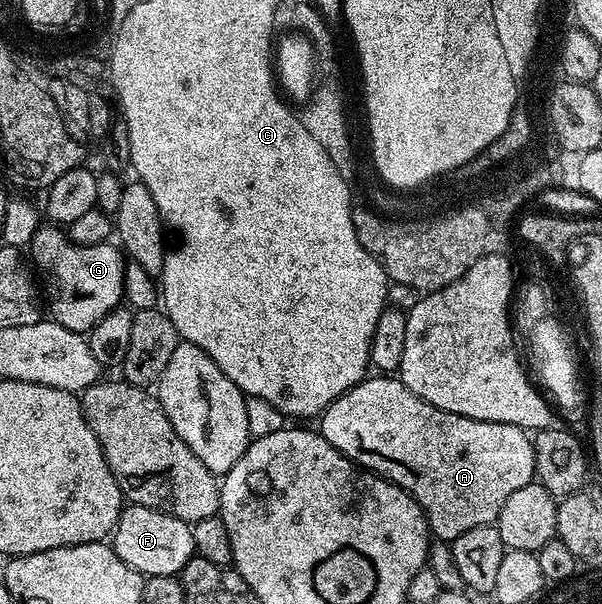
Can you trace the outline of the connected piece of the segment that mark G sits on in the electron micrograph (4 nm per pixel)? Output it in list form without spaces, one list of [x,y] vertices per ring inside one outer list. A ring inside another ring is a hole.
[[[43,225],[32,237],[29,251],[30,262],[36,268],[40,267],[37,275],[45,288],[46,298],[51,298],[50,318],[65,325],[65,329],[80,333],[91,331],[93,325],[97,325],[97,321],[105,317],[105,313],[124,302],[125,255],[114,242],[77,245],[62,226]]]

